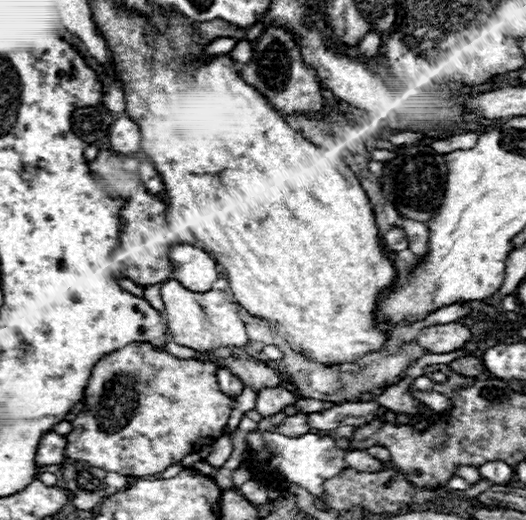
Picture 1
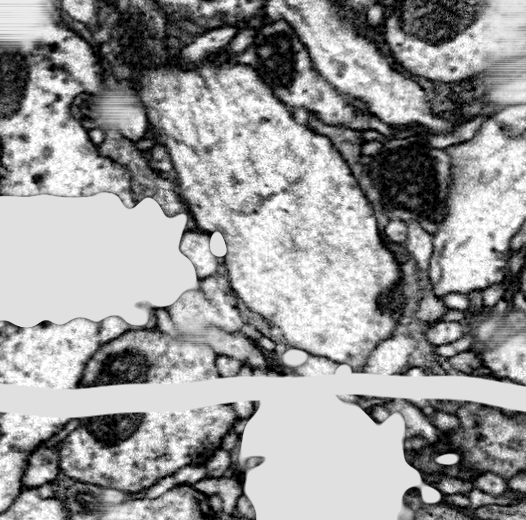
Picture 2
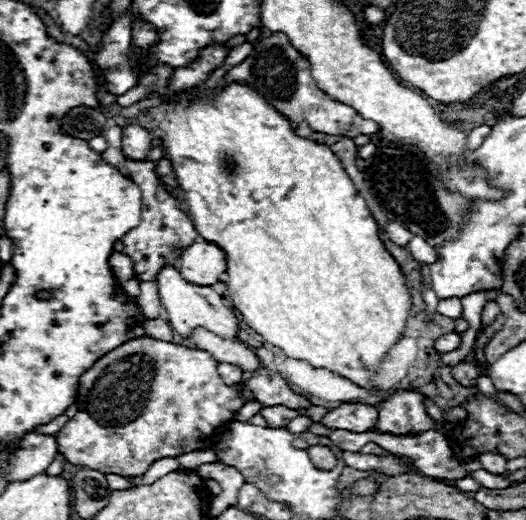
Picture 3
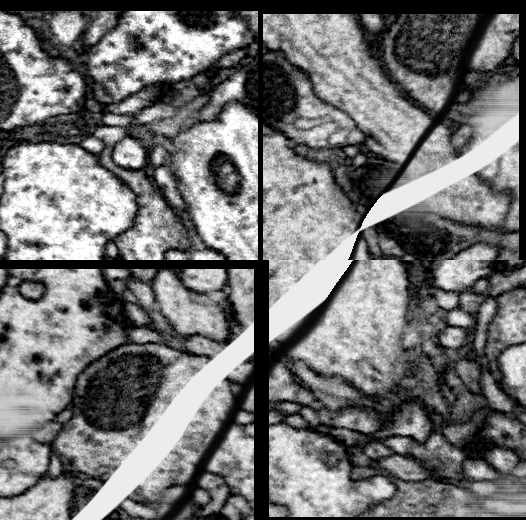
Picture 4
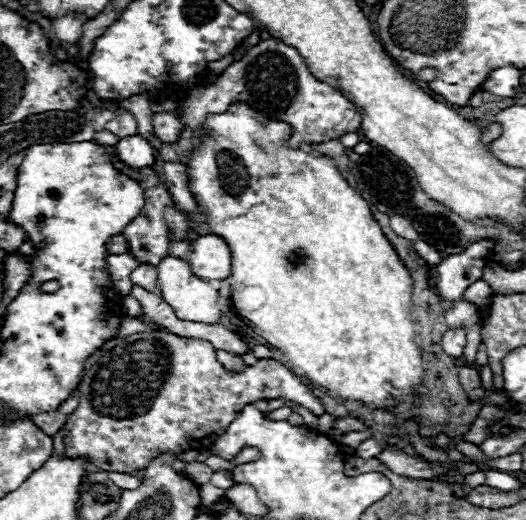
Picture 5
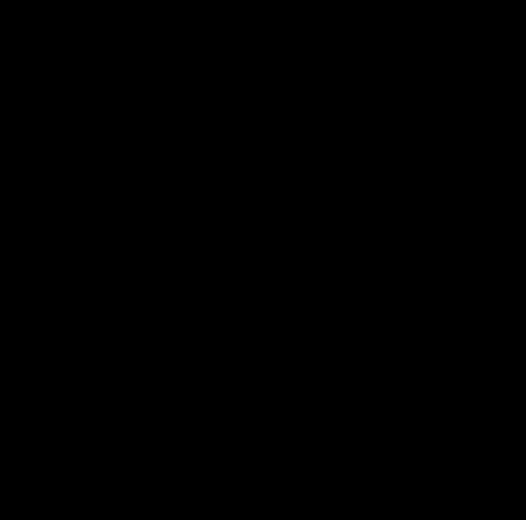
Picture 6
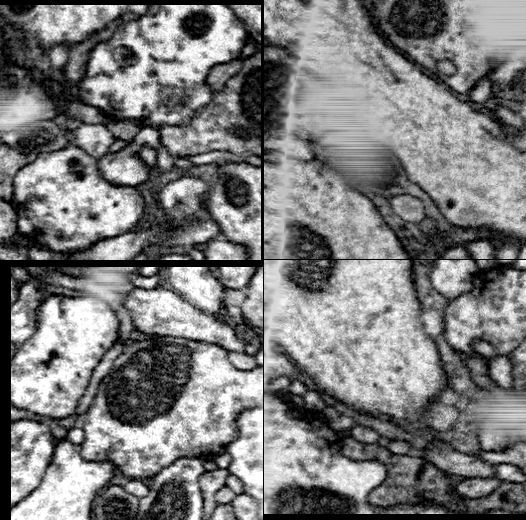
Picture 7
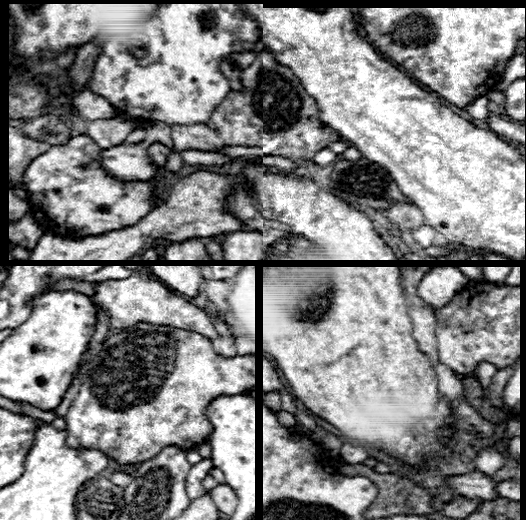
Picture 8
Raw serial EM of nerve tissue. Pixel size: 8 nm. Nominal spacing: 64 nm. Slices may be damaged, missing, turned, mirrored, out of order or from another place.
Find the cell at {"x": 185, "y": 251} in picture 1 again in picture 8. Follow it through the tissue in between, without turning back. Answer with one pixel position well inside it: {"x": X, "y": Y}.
{"x": 244, "y": 251}

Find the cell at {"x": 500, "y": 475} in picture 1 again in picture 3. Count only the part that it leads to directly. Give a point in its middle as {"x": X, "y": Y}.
{"x": 494, "y": 463}

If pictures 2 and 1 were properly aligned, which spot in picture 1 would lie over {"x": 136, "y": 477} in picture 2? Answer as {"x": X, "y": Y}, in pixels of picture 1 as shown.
{"x": 141, "y": 460}

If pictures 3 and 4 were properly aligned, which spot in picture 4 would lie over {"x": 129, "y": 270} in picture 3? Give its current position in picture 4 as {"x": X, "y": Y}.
{"x": 121, "y": 274}

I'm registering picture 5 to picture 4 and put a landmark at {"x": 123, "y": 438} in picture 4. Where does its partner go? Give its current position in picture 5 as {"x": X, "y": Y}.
{"x": 127, "y": 431}

